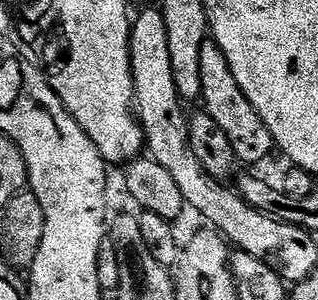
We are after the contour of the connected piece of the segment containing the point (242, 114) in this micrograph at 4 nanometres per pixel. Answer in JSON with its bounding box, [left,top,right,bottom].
[200,40,275,163]

